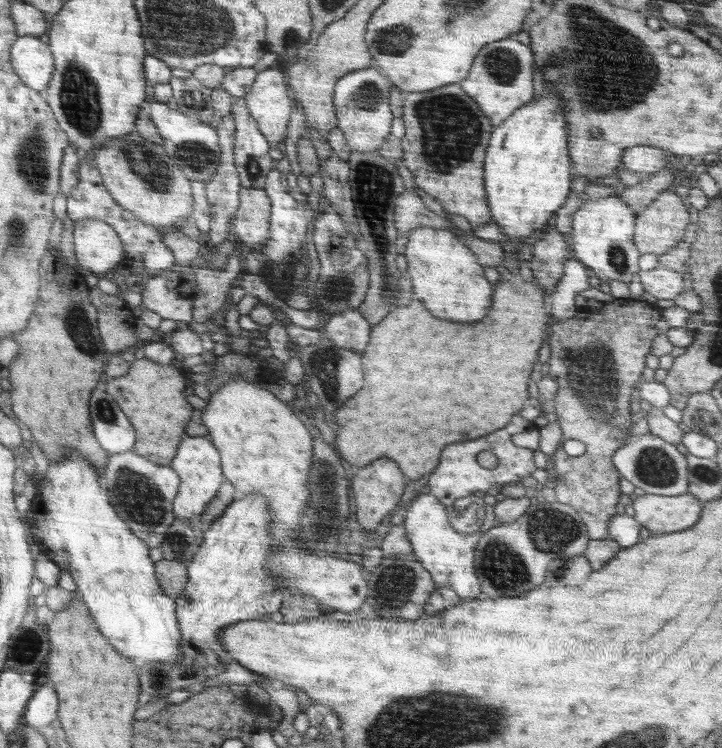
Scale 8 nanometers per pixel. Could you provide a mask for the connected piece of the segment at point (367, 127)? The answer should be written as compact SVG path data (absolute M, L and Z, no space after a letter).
M374 65L349 72L338 80L333 98L334 108L337 110L337 128L343 133L351 151L379 151L385 143L394 118L388 104L392 83Z

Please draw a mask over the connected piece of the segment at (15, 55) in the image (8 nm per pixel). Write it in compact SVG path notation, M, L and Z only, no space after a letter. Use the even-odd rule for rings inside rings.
M37 36L20 37L13 46L10 65L20 78L36 90L46 92L57 71L55 54L50 44Z

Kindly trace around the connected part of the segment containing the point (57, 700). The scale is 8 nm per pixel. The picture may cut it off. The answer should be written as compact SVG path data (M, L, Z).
M40 684L35 697L30 701L26 721L29 728L44 732L56 720L60 719L61 697L56 684Z

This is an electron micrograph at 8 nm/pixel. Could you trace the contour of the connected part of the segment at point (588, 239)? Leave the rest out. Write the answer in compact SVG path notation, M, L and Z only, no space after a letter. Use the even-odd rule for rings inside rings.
M618 193L599 199L588 200L573 214L570 240L575 258L594 271L602 282L616 281L630 284L632 276L638 272L640 250L634 244L636 214L629 209Z

